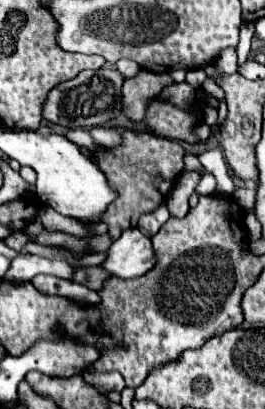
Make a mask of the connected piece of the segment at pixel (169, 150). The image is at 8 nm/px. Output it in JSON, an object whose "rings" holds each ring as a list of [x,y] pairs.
{"rings":[[[126,129],[122,133],[122,143],[116,147],[98,147],[96,151],[90,151],[86,147],[80,147],[84,155],[94,159],[94,163],[100,167],[100,171],[106,175],[110,187],[118,193],[118,199],[108,205],[108,209],[100,215],[100,221],[108,225],[110,239],[118,239],[122,231],[136,227],[138,219],[146,213],[152,213],[156,207],[162,205],[164,195],[160,193],[160,181],[162,175],[170,175],[170,179],[178,179],[182,173],[182,157],[184,147],[178,141],[162,139],[152,133],[138,133],[134,129]]]}

